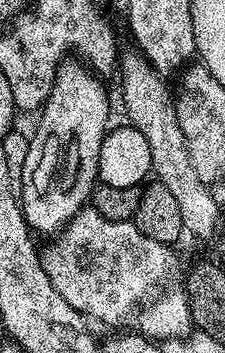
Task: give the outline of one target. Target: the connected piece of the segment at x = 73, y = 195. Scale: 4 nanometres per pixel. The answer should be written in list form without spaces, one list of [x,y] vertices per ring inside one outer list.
[[[69,63],[57,70],[51,94],[36,117],[37,129],[29,140],[21,176],[19,172],[21,212],[34,233],[49,237],[61,232],[90,203],[98,183],[99,150],[111,127],[104,83],[84,63]]]

